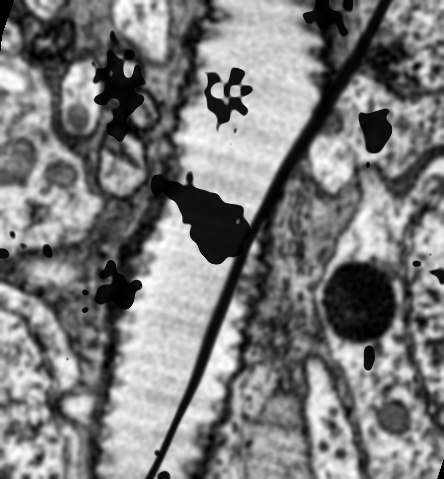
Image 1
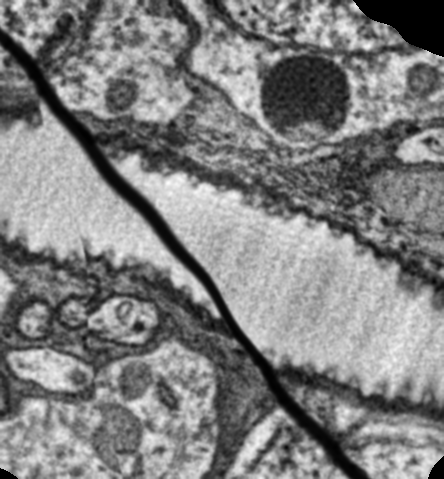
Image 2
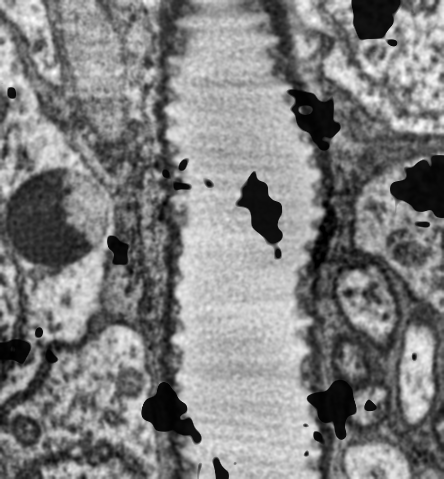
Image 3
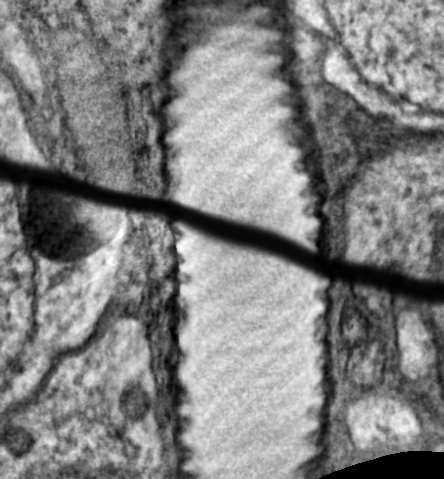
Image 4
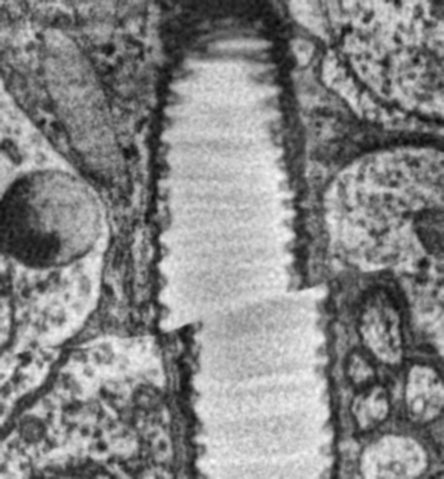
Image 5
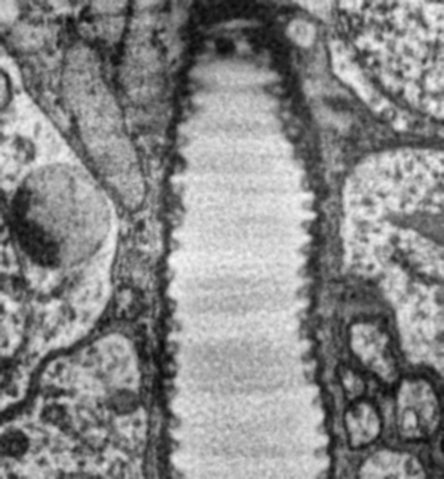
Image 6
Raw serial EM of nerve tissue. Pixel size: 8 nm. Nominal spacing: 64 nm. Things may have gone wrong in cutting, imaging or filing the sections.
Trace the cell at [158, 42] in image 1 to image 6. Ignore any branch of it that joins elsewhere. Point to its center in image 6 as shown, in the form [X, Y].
[386, 472]

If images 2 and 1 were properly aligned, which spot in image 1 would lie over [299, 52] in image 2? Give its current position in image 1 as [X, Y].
[400, 290]

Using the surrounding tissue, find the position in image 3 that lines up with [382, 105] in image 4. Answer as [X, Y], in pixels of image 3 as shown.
[382, 103]

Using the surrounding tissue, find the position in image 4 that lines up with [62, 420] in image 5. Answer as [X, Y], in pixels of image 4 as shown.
[51, 434]

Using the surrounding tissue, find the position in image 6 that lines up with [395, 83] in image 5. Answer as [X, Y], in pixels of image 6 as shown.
[412, 81]

